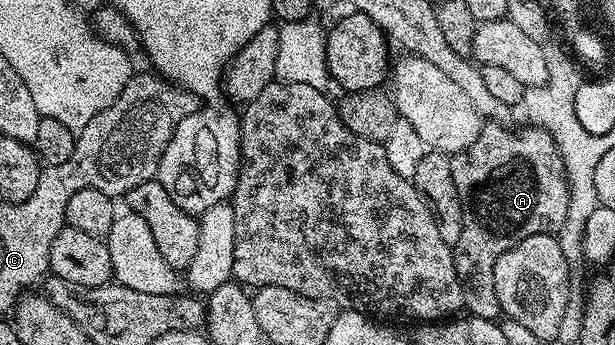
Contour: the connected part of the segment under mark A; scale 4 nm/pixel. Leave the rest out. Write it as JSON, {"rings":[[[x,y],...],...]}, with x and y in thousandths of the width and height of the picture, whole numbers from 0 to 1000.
{"rings":[[[787,354],[776,409],[733,452],[737,525],[743,525],[753,609],[750,687],[737,707],[743,814],[750,814],[758,910],[784,925],[810,928],[815,913],[802,826],[802,768],[808,768],[808,745],[815,745],[821,722],[834,722],[841,699],[854,699],[854,687],[902,681],[919,649],[925,609],[927,542],[899,397],[883,371],[862,362],[852,371],[852,380],[831,380],[837,374],[815,357]]]}

